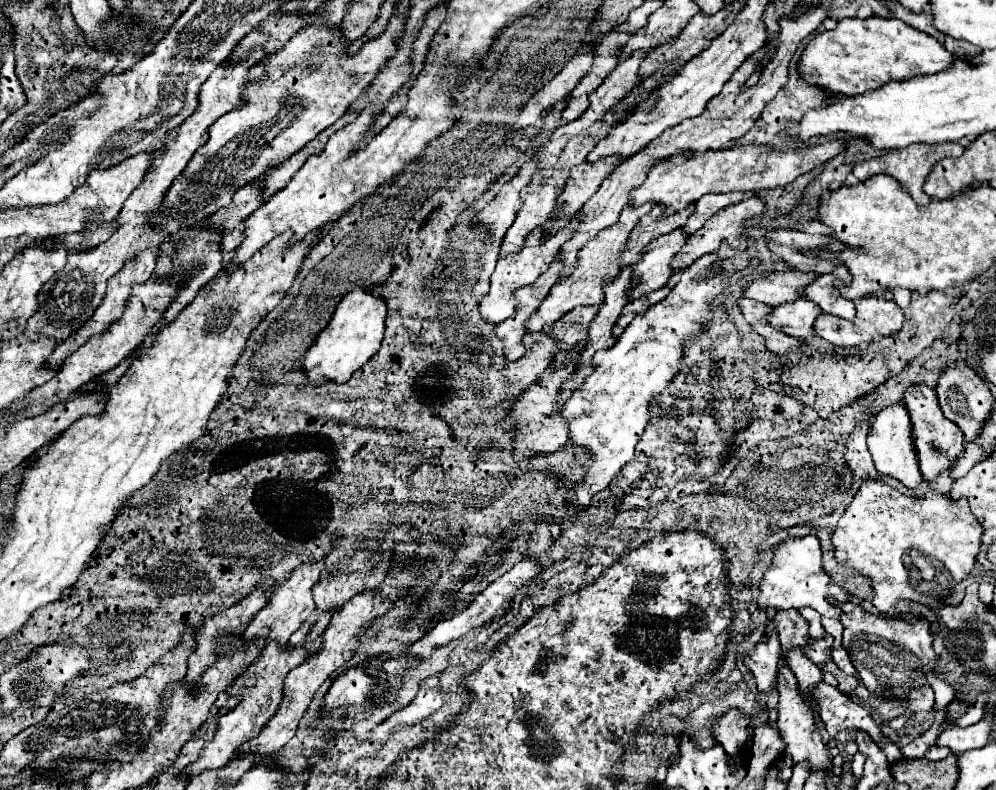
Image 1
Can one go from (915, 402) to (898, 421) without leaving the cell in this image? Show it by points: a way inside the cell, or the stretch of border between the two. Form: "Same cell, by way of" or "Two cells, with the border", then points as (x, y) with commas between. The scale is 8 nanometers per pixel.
Two cells, with the border (905, 404), (913, 425), (914, 445), (916, 446), (916, 455), (920, 464), (921, 474), (924, 476), (924, 480)

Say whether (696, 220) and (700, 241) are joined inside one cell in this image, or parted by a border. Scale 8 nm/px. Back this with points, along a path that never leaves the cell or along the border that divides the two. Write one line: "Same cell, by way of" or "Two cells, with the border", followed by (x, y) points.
Two cells, with the border (689, 235), (699, 231), (708, 219), (716, 216), (726, 207), (735, 205), (746, 198)

